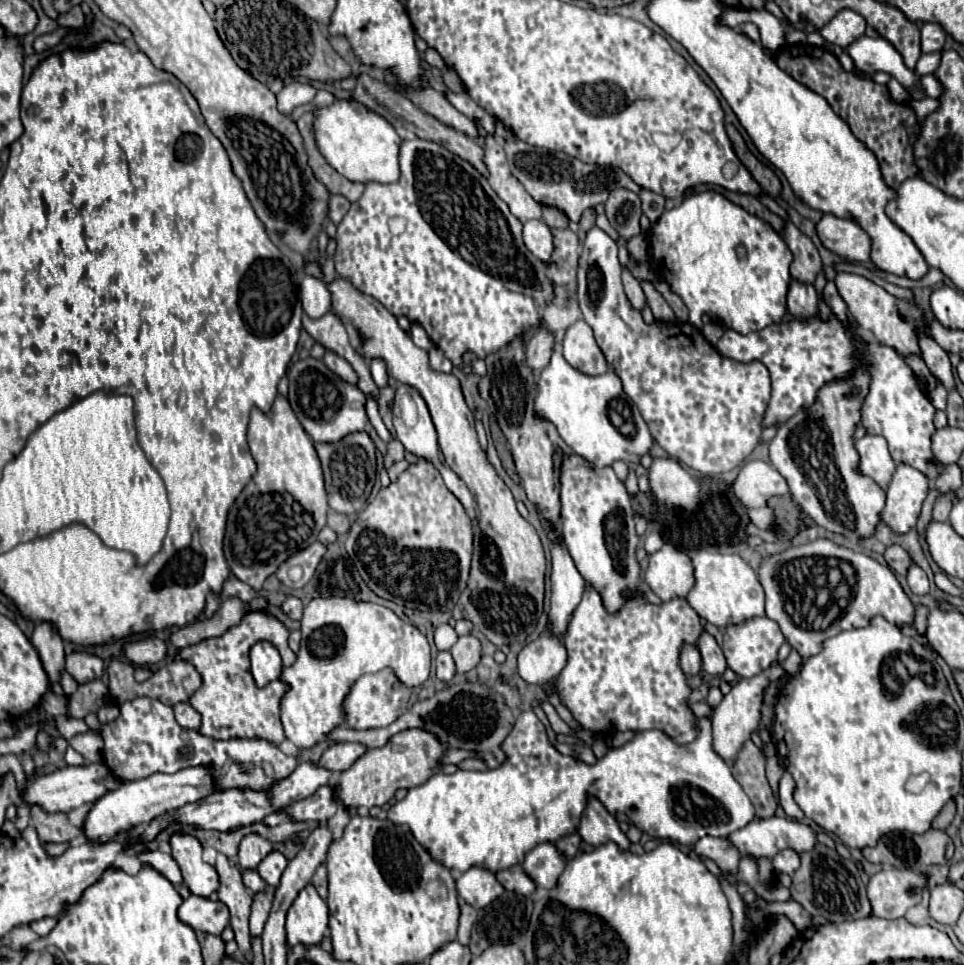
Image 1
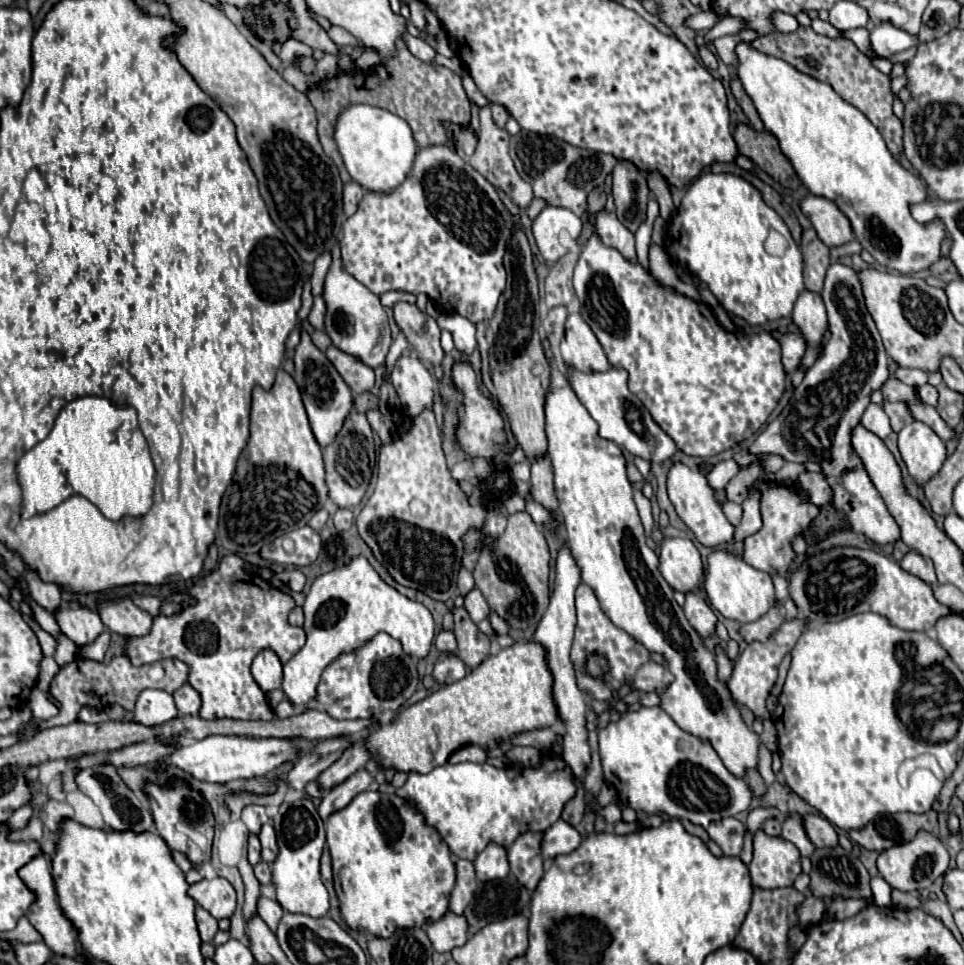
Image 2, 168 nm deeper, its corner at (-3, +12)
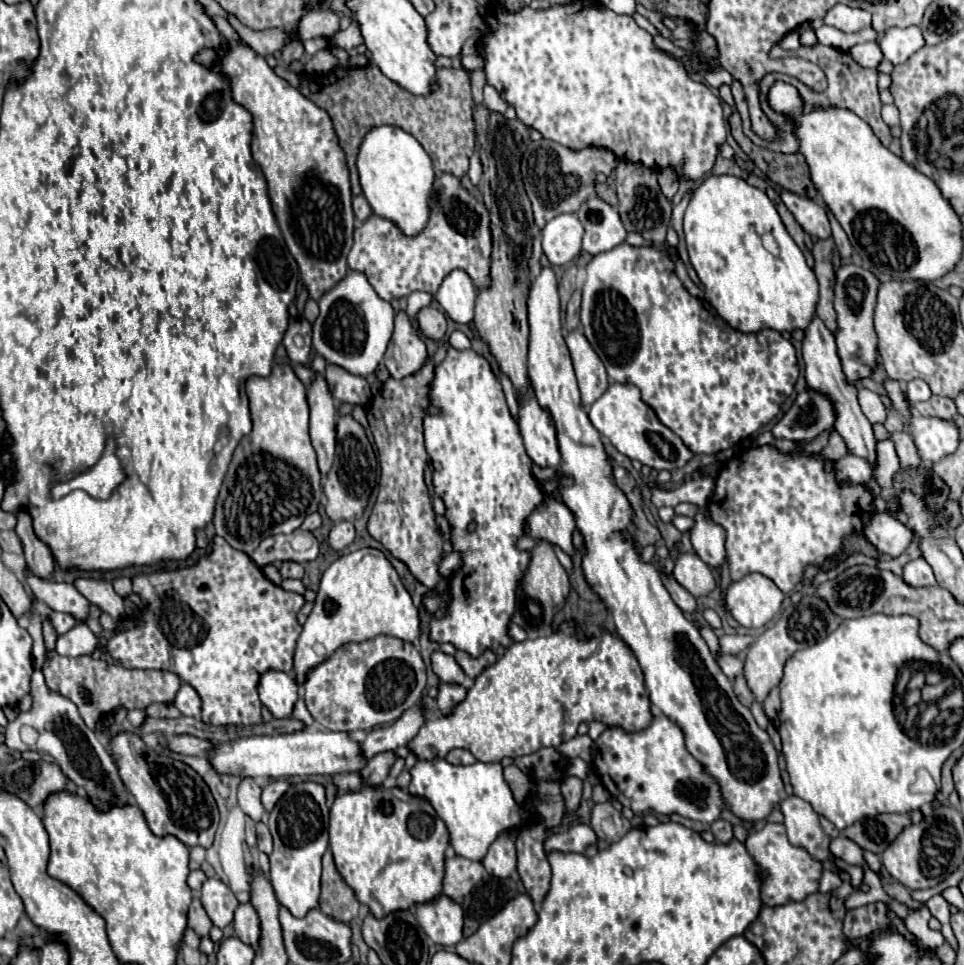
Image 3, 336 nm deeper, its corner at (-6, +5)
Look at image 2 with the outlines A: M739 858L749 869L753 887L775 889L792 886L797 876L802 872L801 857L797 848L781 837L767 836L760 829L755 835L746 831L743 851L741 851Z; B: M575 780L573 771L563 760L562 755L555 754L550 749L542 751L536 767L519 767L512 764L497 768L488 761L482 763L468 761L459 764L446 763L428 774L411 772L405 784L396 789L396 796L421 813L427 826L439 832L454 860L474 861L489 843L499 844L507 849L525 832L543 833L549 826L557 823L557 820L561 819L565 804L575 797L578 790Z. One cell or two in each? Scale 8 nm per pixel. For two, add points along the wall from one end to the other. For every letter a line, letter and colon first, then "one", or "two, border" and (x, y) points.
A: two, border (753, 835), (752, 858), (748, 867)
B: one

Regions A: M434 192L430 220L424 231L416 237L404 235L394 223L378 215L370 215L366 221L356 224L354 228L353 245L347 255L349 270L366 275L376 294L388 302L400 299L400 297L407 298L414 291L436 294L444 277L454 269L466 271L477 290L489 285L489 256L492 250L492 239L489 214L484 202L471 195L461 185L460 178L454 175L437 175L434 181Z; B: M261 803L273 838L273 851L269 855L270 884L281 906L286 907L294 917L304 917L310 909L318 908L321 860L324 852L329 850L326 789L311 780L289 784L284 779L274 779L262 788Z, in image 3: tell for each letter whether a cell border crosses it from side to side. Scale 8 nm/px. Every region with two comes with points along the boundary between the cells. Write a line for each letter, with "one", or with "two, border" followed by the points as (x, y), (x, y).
A: one
B: two, border (289, 784), (277, 800), (267, 816)

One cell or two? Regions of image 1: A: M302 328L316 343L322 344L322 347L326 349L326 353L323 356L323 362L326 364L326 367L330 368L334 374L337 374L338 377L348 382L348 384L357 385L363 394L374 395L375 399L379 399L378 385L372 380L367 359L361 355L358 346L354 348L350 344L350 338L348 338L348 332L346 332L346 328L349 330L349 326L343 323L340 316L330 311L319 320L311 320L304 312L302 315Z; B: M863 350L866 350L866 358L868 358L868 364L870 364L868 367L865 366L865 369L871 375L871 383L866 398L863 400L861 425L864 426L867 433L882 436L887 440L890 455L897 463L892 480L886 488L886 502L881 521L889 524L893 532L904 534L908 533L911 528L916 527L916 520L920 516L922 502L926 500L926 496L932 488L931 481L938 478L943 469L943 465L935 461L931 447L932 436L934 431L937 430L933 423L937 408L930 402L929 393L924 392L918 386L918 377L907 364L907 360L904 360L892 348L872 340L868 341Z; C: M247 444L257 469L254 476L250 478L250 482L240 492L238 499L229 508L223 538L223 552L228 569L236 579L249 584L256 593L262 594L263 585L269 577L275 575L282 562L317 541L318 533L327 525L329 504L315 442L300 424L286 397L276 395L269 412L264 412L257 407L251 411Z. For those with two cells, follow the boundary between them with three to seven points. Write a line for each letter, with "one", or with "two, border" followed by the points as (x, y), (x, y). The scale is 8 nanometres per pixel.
A: two, border (326, 351), (334, 351), (349, 363), (358, 376), (357, 385)
B: two, border (897, 463), (900, 461), (909, 463), (923, 471), (931, 480)
C: one

